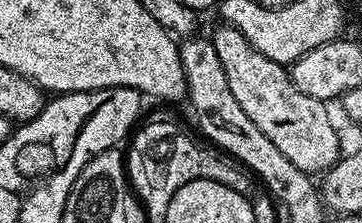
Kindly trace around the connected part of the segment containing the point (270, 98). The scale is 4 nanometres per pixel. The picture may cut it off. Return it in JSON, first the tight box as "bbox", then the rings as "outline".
{"bbox":[211,24,343,176],"outline":[[[224,24],[218,27],[211,34],[211,41],[236,103],[255,122],[264,136],[303,173],[317,176],[332,168],[337,159],[342,157],[343,149],[341,150],[341,138],[333,127],[333,118],[329,115],[330,107],[317,98],[299,92],[299,88],[295,88],[289,78],[288,69],[275,60],[267,60],[263,52],[251,48],[243,32]]]}

